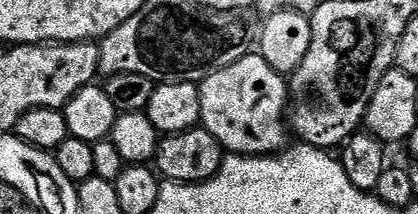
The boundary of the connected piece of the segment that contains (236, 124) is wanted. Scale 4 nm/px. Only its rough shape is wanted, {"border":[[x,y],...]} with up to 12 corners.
{"border":[[252,51],[199,85],[231,155],[288,148],[289,85]]}

